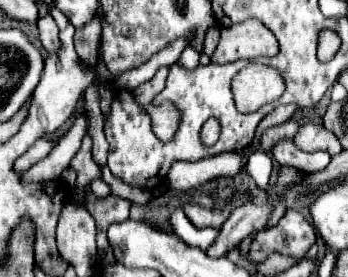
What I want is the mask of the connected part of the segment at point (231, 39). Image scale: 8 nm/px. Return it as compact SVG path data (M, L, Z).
M250 18L220 32L220 42L212 54L212 62L224 64L240 58L254 60L260 56L276 56L276 54L278 54L278 40L266 26Z

